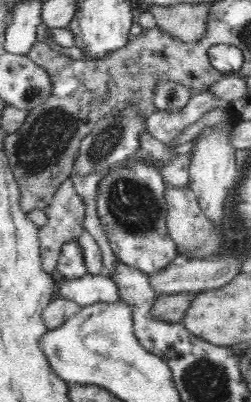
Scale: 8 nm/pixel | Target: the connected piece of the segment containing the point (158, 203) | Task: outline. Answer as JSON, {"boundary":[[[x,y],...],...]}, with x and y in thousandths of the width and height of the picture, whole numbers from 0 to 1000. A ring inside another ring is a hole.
{"boundary":[[[534,400],[462,420],[458,433],[410,435],[382,475],[382,525],[450,629],[490,657],[606,687],[717,632],[665,572],[657,453],[610,400]]]}

